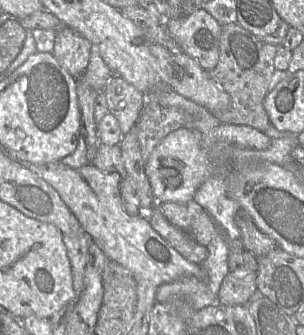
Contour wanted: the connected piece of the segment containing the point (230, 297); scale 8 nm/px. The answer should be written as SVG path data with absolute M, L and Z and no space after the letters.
M236 270L228 272L218 292L218 303L223 305L247 305L256 290L257 271Z

